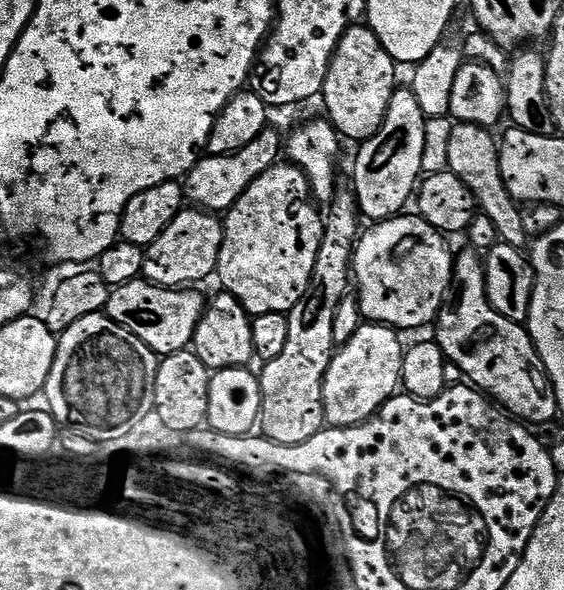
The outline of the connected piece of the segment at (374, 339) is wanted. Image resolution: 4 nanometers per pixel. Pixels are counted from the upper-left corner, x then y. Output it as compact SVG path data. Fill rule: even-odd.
M363 323L352 339L341 346L330 360L322 388L326 425L332 429L351 429L374 416L378 408L399 392L402 384L404 344L399 330L389 325Z

